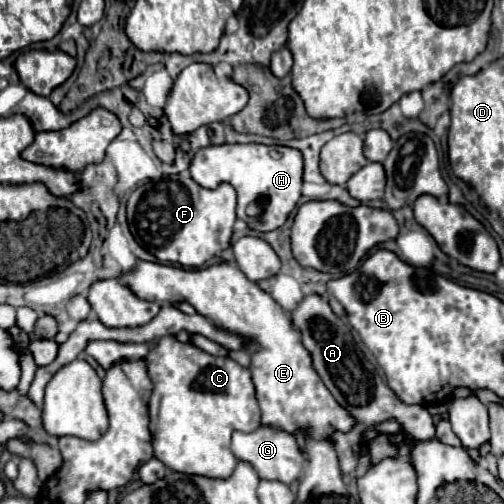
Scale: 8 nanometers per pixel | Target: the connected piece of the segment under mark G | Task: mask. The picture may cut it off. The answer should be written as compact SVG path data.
M260 425L256 431L244 433L244 431L234 431L232 435L232 453L236 455L238 461L248 461L260 475L260 479L270 479L270 481L282 481L290 485L296 481L302 473L302 467L306 463L306 457L302 449L296 443L296 437L292 433L280 431L278 427L272 425Z

